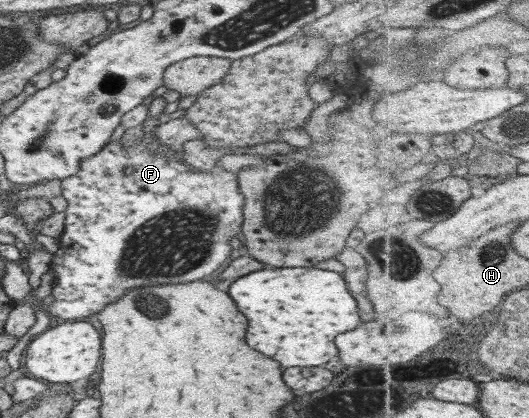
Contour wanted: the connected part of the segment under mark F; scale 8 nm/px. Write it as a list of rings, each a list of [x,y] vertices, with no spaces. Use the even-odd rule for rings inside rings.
[[[121,140],[109,142],[105,144],[95,155],[81,160],[79,169],[69,177],[61,180],[62,197],[66,201],[64,209],[63,231],[58,239],[59,248],[52,254],[50,265],[46,271],[52,277],[51,303],[44,307],[45,313],[49,317],[59,317],[64,321],[80,320],[82,317],[89,317],[98,311],[101,311],[106,305],[117,301],[117,297],[121,297],[128,289],[132,287],[141,287],[142,285],[167,285],[168,283],[189,283],[189,281],[197,281],[203,279],[205,275],[213,273],[221,263],[225,263],[225,259],[231,253],[229,240],[233,237],[241,236],[242,225],[242,194],[238,192],[238,183],[236,175],[227,172],[219,166],[214,166],[209,172],[197,172],[183,162],[173,160],[171,155],[163,153],[161,149],[149,149],[149,145],[137,142],[132,146],[128,146],[127,150],[121,148]]]

